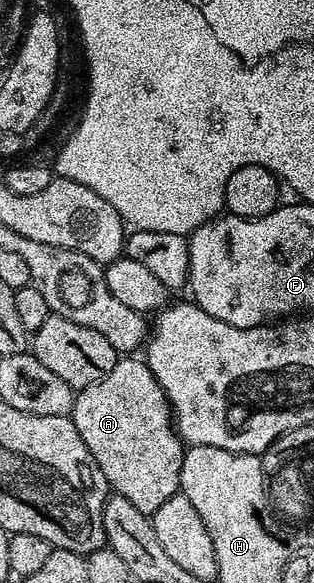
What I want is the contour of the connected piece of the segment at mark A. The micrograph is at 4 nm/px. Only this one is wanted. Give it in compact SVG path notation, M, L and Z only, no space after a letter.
M123 356L113 364L113 372L97 384L89 384L84 390L78 391L71 409L70 418L81 432L81 440L85 440L85 448L93 452L93 460L97 460L101 472L105 472L108 487L114 493L125 496L136 508L141 508L145 515L152 515L165 504L165 500L174 498L180 493L181 464L185 453L184 439L175 429L171 405L167 403L161 384L147 367L146 361L139 356Z

